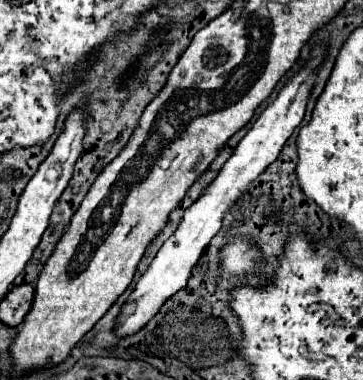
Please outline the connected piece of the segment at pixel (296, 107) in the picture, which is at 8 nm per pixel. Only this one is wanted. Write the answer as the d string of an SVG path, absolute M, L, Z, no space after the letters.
M319 45L317 49L313 49L311 61L305 65L305 69L299 71L281 89L277 99L259 115L259 119L253 123L249 133L239 141L239 145L235 147L233 155L221 167L219 175L205 187L205 191L199 195L199 199L191 207L185 209L185 215L179 221L175 233L163 243L163 247L155 255L155 259L149 265L149 269L137 281L135 291L125 301L125 305L123 305L123 309L121 309L119 317L117 317L117 325L115 325L115 331L117 331L119 337L137 333L159 311L159 307L173 293L177 293L179 289L185 287L185 283L187 283L187 279L191 275L191 269L195 267L197 259L203 255L203 251L209 245L211 237L221 229L223 217L229 211L229 207L233 207L233 203L243 197L247 187L279 157L285 141L291 137L293 129L303 121L305 105L307 105L307 99L309 99L309 91L313 87L307 77L321 63L323 57L325 57L325 45Z

